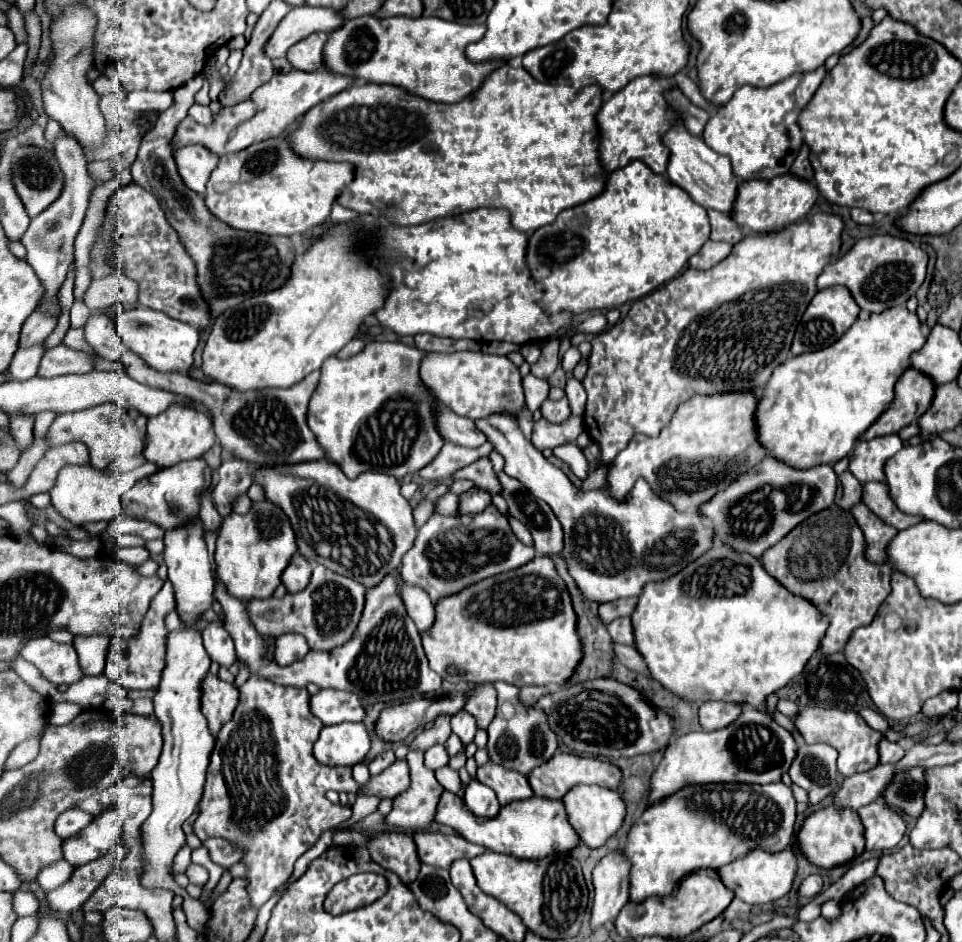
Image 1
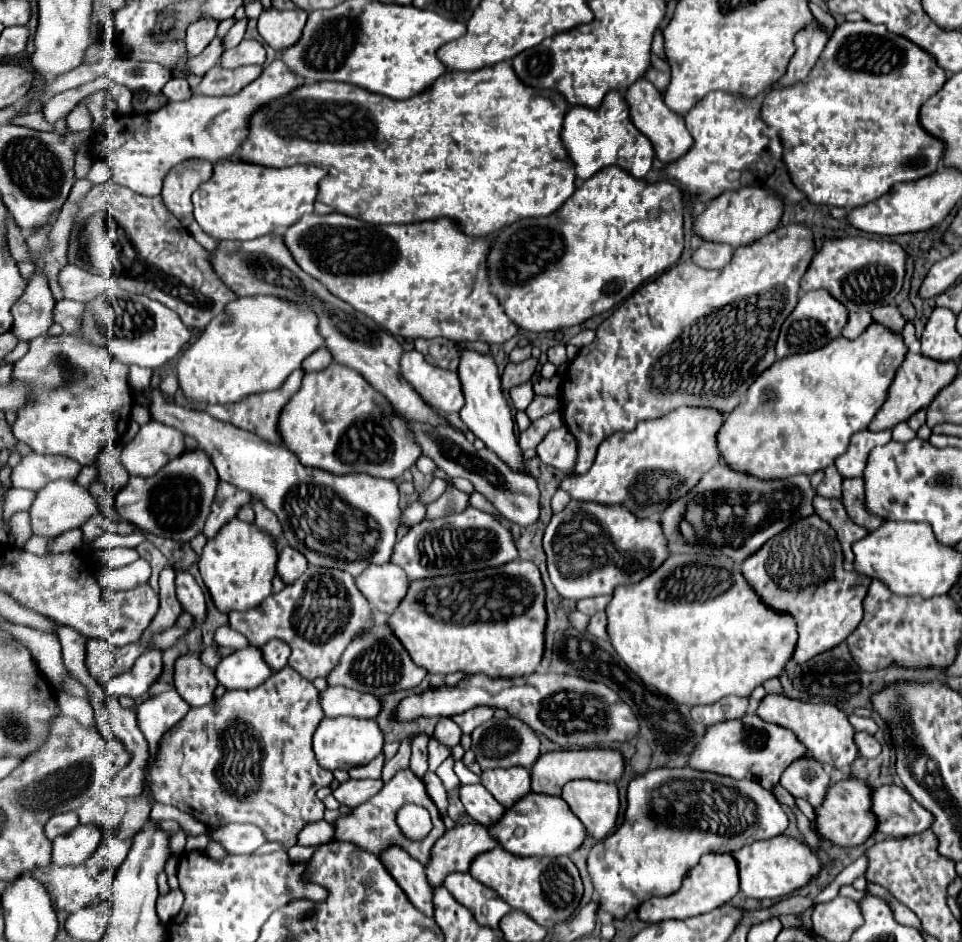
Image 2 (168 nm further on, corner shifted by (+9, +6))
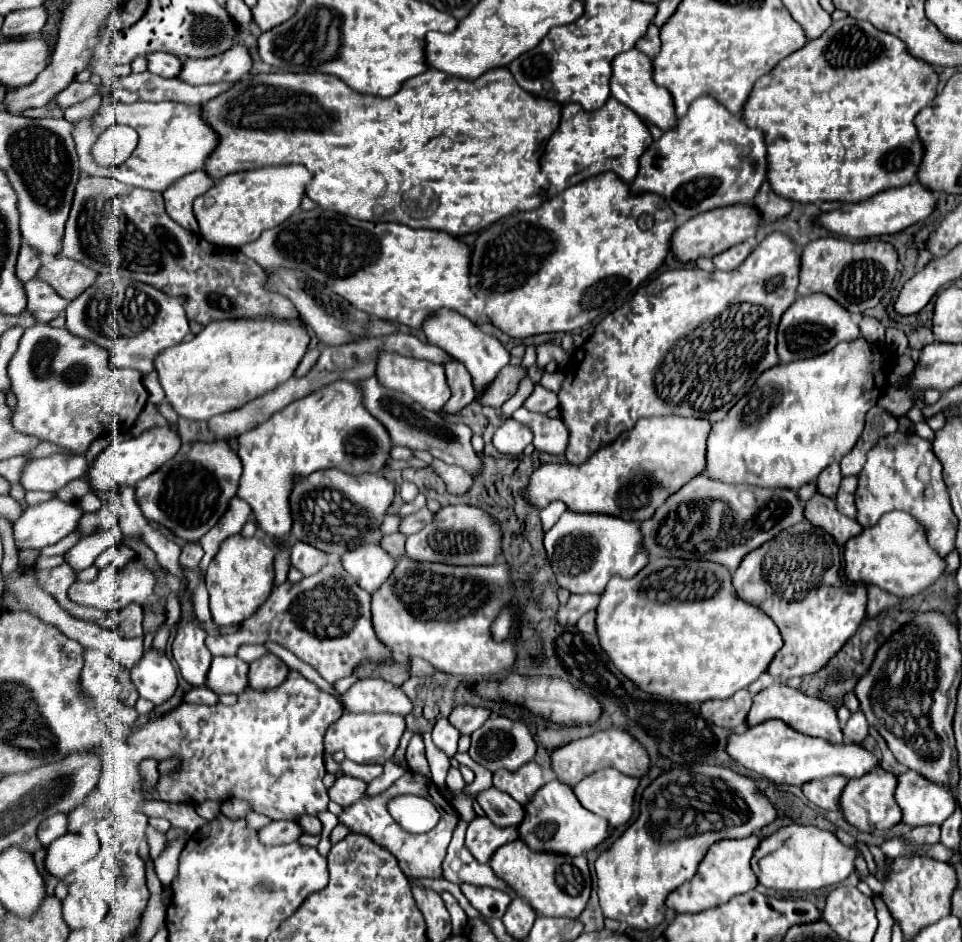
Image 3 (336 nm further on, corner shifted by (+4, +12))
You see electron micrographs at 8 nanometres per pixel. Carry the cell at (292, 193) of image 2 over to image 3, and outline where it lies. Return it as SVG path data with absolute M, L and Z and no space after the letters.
M302 164L292 166L264 166L252 172L236 172L218 180L206 194L194 202L194 216L200 224L200 236L216 246L236 248L256 240L264 230L276 228L298 208L304 194L304 188L312 180Z

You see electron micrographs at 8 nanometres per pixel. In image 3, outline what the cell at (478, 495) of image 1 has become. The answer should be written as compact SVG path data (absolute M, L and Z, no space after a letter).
M424 506L422 510L410 514L410 516L406 516L406 518L402 520L400 532L402 532L404 536L410 536L410 534L414 534L414 532L420 532L426 524L430 524L430 522L434 520L434 516L436 516L436 512L432 512L432 510L428 510L428 508Z

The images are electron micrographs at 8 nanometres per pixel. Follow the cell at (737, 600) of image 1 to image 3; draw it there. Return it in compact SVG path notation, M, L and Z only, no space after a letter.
M656 558L630 580L612 576L596 612L600 646L614 666L640 690L678 702L728 698L748 688L784 646L774 620L736 596L732 572L708 560Z

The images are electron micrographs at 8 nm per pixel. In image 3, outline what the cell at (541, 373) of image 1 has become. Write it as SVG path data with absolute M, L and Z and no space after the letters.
M506 364L500 374L496 376L496 380L490 384L488 390L484 390L478 400L486 406L492 406L492 408L500 408L510 396L516 394L518 390L518 384L522 378L528 376L528 368L526 366L512 366L512 364Z

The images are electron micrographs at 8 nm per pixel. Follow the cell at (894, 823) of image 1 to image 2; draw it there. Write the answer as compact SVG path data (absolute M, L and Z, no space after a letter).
M897 784L873 790L873 812L879 820L877 832L887 836L913 836L935 822L935 816Z

